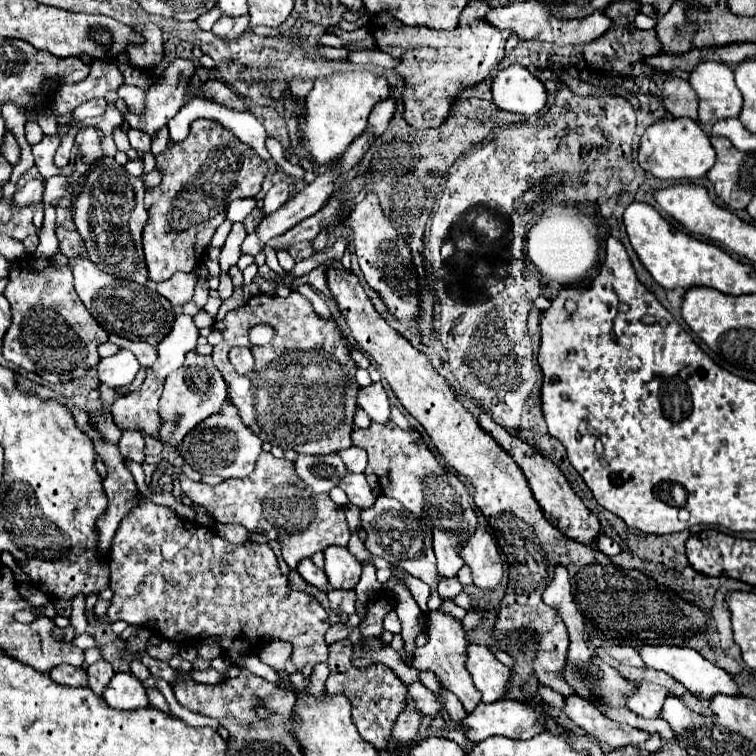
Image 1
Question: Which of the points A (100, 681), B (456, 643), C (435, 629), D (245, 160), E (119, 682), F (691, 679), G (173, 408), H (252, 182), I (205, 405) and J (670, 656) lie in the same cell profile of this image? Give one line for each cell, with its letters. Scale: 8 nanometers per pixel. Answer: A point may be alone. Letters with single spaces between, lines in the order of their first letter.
A
B C
D H
E
F J
G I

